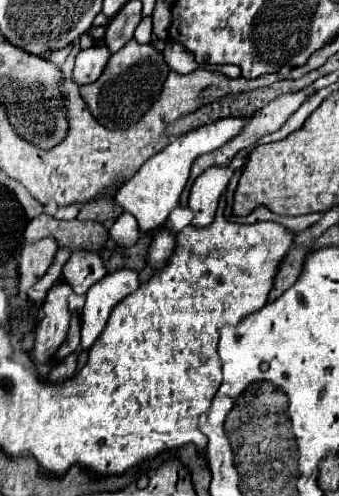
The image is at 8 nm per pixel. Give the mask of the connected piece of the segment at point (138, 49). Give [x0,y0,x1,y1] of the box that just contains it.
[80,38,170,128]

